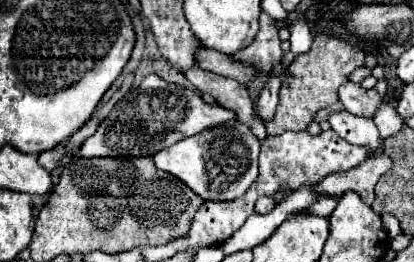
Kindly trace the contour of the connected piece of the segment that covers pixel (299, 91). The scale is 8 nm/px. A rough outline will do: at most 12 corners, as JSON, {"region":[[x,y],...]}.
{"region":[[317,36],[289,66],[267,134],[307,130],[365,54]]}

